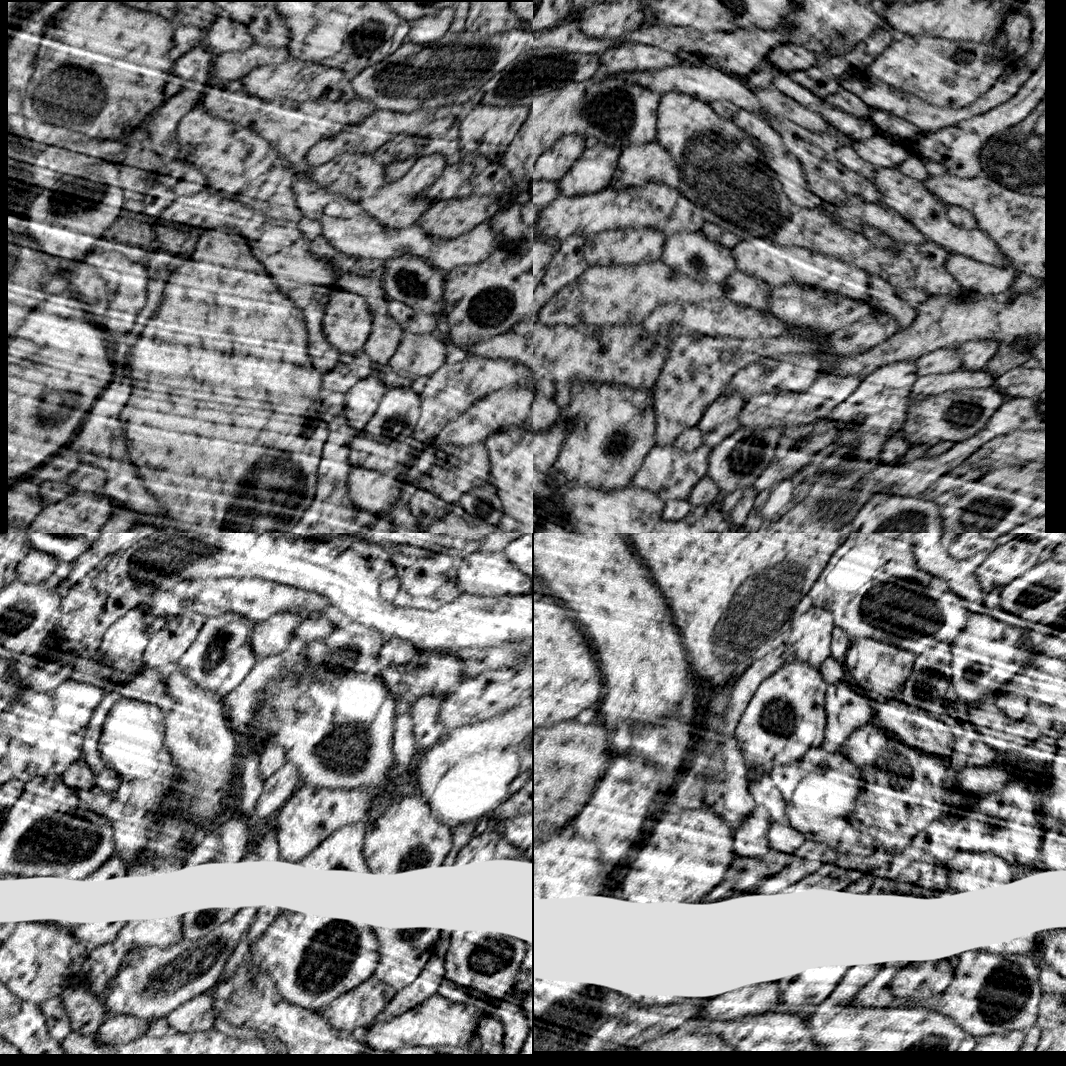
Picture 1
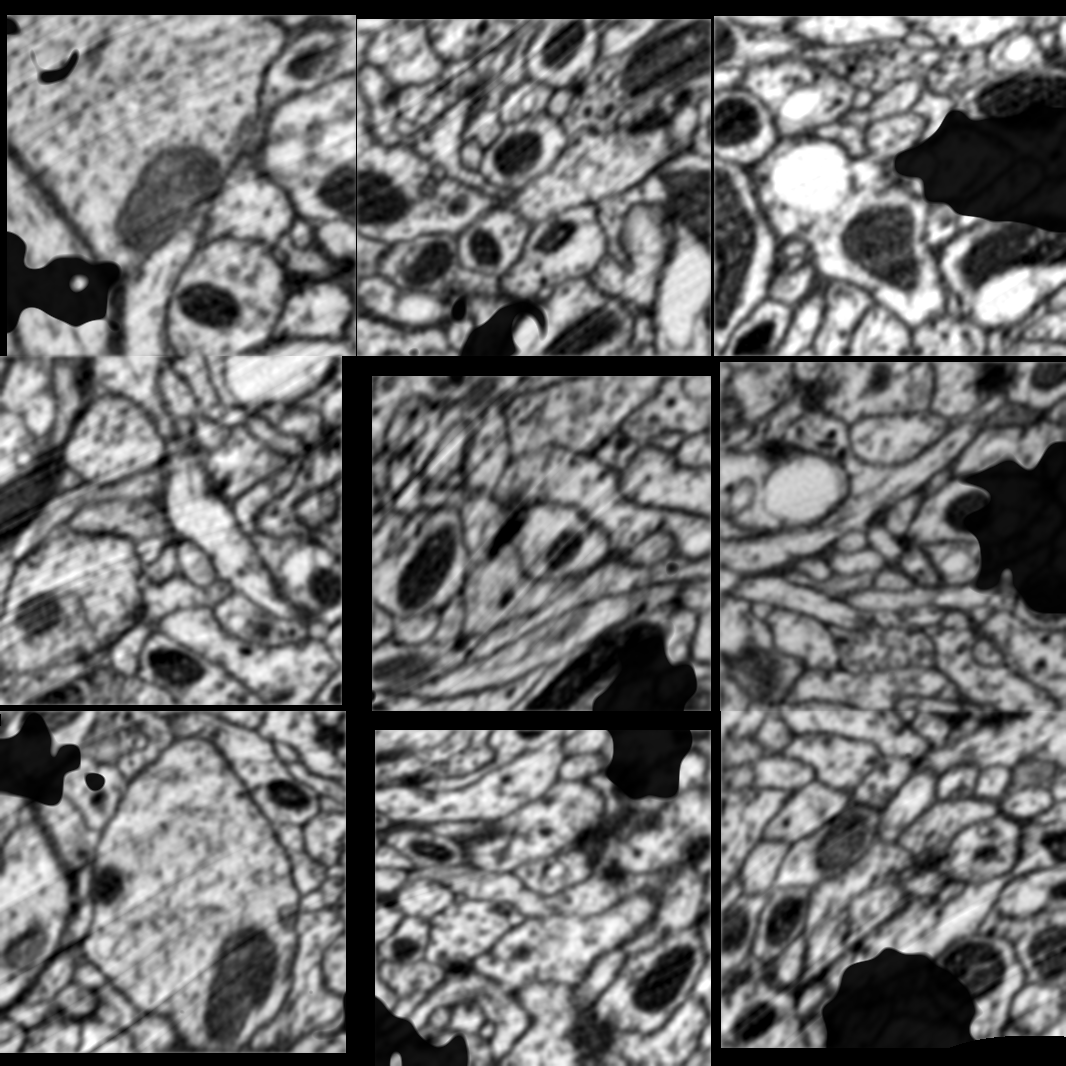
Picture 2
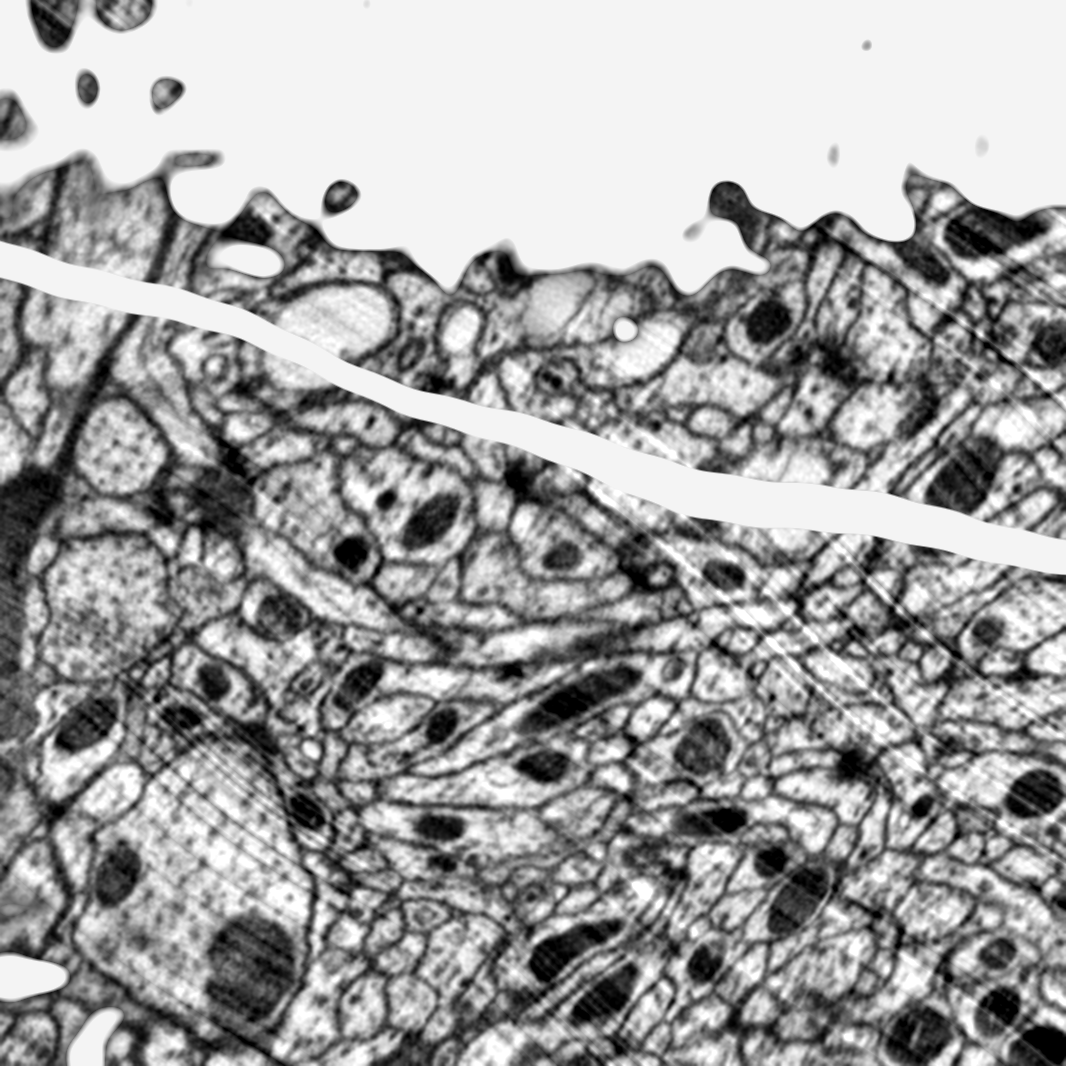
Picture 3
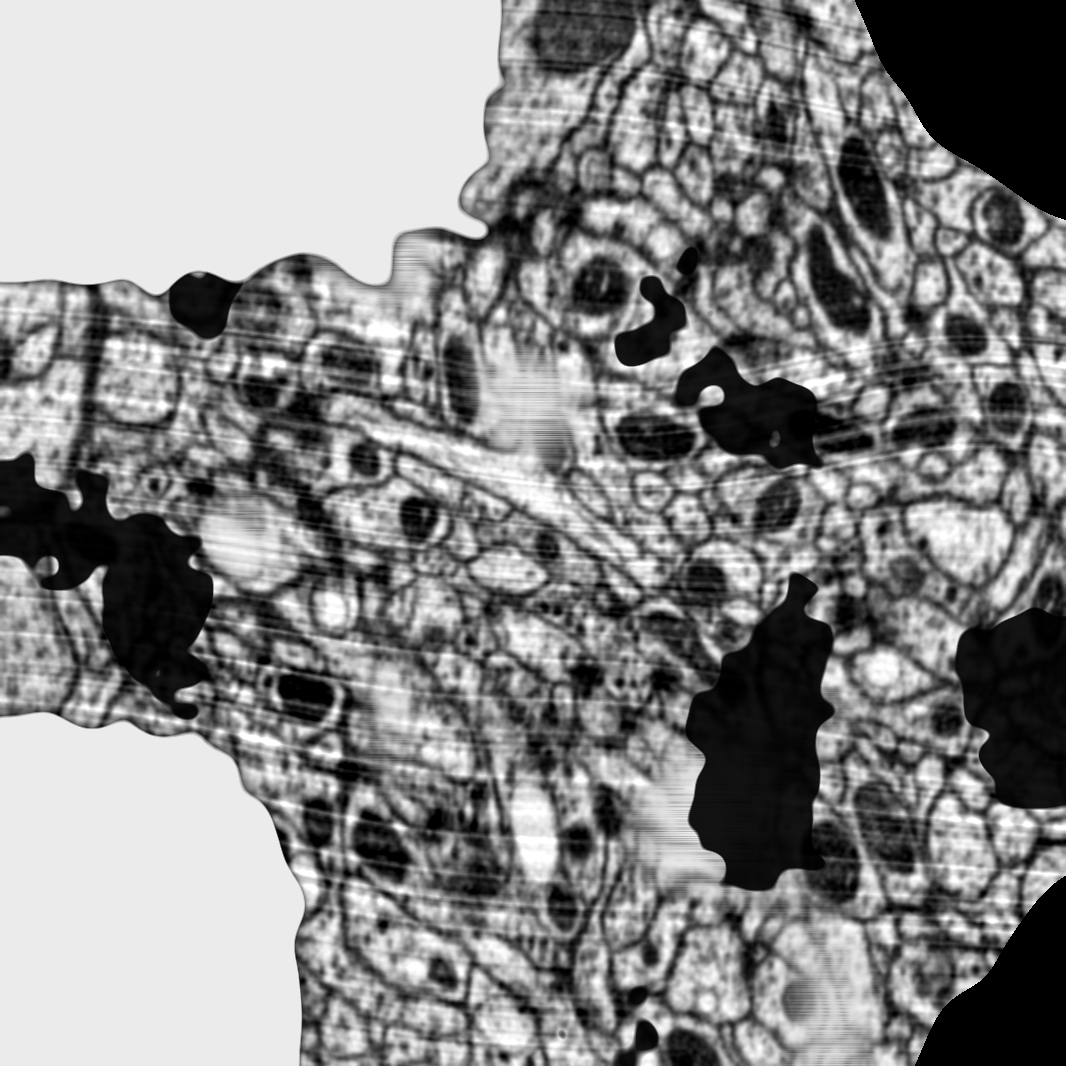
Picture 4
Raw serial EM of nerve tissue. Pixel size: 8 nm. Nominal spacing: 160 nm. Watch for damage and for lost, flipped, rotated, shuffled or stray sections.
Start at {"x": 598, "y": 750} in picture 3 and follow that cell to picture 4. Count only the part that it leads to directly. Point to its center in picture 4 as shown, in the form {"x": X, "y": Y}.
{"x": 689, "y": 479}

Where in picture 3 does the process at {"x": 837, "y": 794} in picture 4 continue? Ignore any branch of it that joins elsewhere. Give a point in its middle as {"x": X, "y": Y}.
{"x": 888, "y": 586}

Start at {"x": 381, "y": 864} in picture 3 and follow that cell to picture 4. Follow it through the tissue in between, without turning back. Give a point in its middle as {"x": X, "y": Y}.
{"x": 594, "y": 169}

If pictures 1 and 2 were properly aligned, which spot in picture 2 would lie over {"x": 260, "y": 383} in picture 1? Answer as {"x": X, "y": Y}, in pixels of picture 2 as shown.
{"x": 239, "y": 899}

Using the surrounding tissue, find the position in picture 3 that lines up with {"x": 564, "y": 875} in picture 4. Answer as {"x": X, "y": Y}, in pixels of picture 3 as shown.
{"x": 779, "y": 288}

